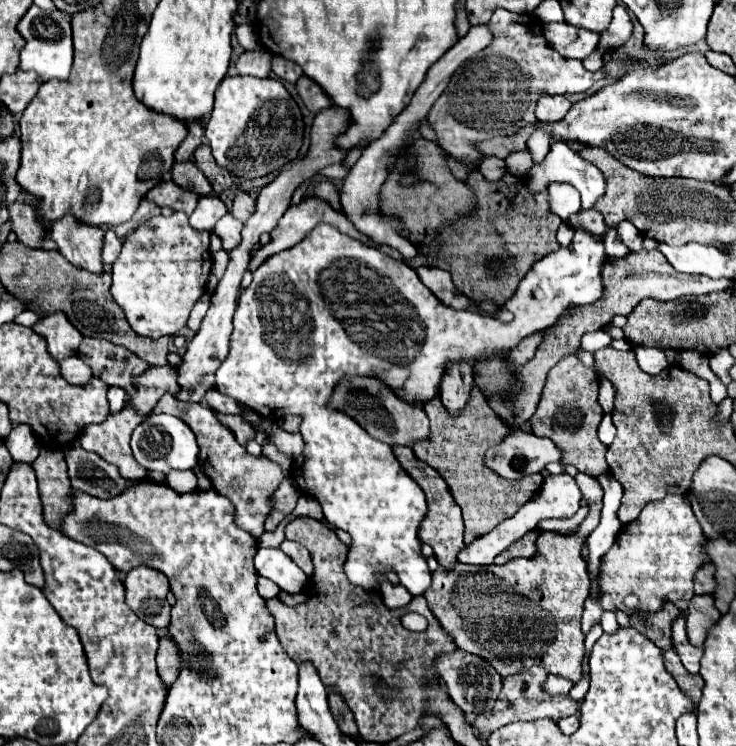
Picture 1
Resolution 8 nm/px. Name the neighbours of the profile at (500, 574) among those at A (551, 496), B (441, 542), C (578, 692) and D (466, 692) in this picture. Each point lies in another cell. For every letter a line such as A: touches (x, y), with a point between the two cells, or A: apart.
A: touches (475, 564)
B: touches (448, 568)
C: touches (582, 669)
D: touches (482, 658)

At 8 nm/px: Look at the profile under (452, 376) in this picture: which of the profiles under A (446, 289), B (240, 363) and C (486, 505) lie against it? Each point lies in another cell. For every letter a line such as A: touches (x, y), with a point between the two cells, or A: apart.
A: apart
B: touches (447, 367)
C: touches (461, 409)

